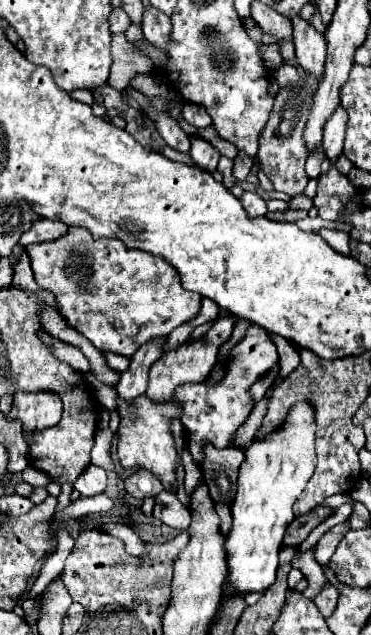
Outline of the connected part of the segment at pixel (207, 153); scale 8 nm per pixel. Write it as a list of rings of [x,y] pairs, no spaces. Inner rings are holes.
[[[191,136],[191,150],[189,150],[193,162],[199,166],[199,168],[205,168],[209,172],[213,172],[217,168],[217,162],[219,162],[219,150],[209,144],[205,138],[199,138],[199,136]]]

